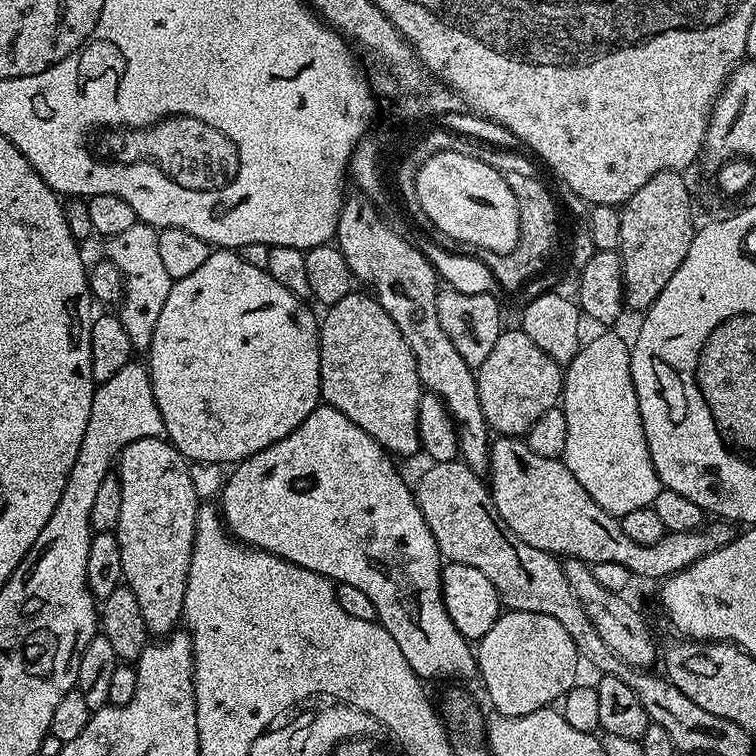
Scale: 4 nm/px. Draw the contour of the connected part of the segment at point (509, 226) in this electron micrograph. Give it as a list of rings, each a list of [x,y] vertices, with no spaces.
[[[438,152],[425,161],[417,172],[416,178],[416,192],[419,211],[424,211],[424,216],[435,227],[437,233],[446,234],[453,242],[459,242],[461,245],[466,245],[468,242],[475,242],[476,244],[486,245],[486,250],[516,250],[516,243],[520,237],[520,219],[518,218],[518,202],[514,198],[514,190],[510,190],[508,185],[508,178],[503,172],[488,166],[486,163],[479,161],[478,158],[467,156],[466,154],[458,154],[452,152]]]

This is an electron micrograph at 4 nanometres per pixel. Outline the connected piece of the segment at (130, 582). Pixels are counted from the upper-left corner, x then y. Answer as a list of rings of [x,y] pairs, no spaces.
[[[158,436],[130,442],[118,457],[122,518],[118,518],[115,533],[122,550],[124,584],[134,590],[142,609],[142,622],[156,638],[177,631],[184,614],[196,513],[202,507],[201,501],[196,501],[196,484],[188,468],[184,455]]]

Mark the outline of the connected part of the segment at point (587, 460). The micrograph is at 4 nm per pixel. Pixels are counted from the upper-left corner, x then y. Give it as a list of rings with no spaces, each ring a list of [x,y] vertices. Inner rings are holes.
[[[604,330],[601,336],[596,336],[592,341],[585,343],[576,351],[576,356],[572,359],[562,372],[562,407],[566,414],[566,450],[563,454],[564,465],[570,470],[570,474],[574,474],[574,478],[578,478],[578,482],[582,482],[582,486],[586,490],[586,494],[590,494],[590,498],[594,498],[594,502],[598,502],[598,506],[602,506],[602,510],[606,510],[614,517],[625,516],[630,514],[630,510],[642,510],[649,507],[654,502],[654,498],[658,498],[662,487],[658,474],[654,470],[654,462],[650,458],[650,450],[646,446],[646,434],[642,430],[642,414],[638,410],[638,394],[634,390],[634,378],[630,370],[630,362],[632,361],[632,353],[629,346],[622,342],[621,338],[612,330]]]

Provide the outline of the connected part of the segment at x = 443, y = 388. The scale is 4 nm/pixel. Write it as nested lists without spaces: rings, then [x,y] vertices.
[[[349,195],[340,207],[334,244],[345,256],[346,266],[353,277],[359,283],[361,280],[372,287],[369,288],[371,295],[375,296],[382,310],[390,314],[402,338],[406,338],[406,346],[410,346],[410,354],[414,354],[421,385],[427,391],[438,394],[438,398],[442,398],[447,406],[456,427],[459,459],[470,466],[470,470],[487,473],[492,449],[490,429],[486,414],[482,414],[482,402],[478,402],[478,382],[473,365],[468,364],[462,354],[458,354],[454,342],[446,338],[442,322],[438,322],[438,275],[415,243],[411,239],[403,240],[376,213],[372,205],[375,203],[371,199],[355,195]]]

